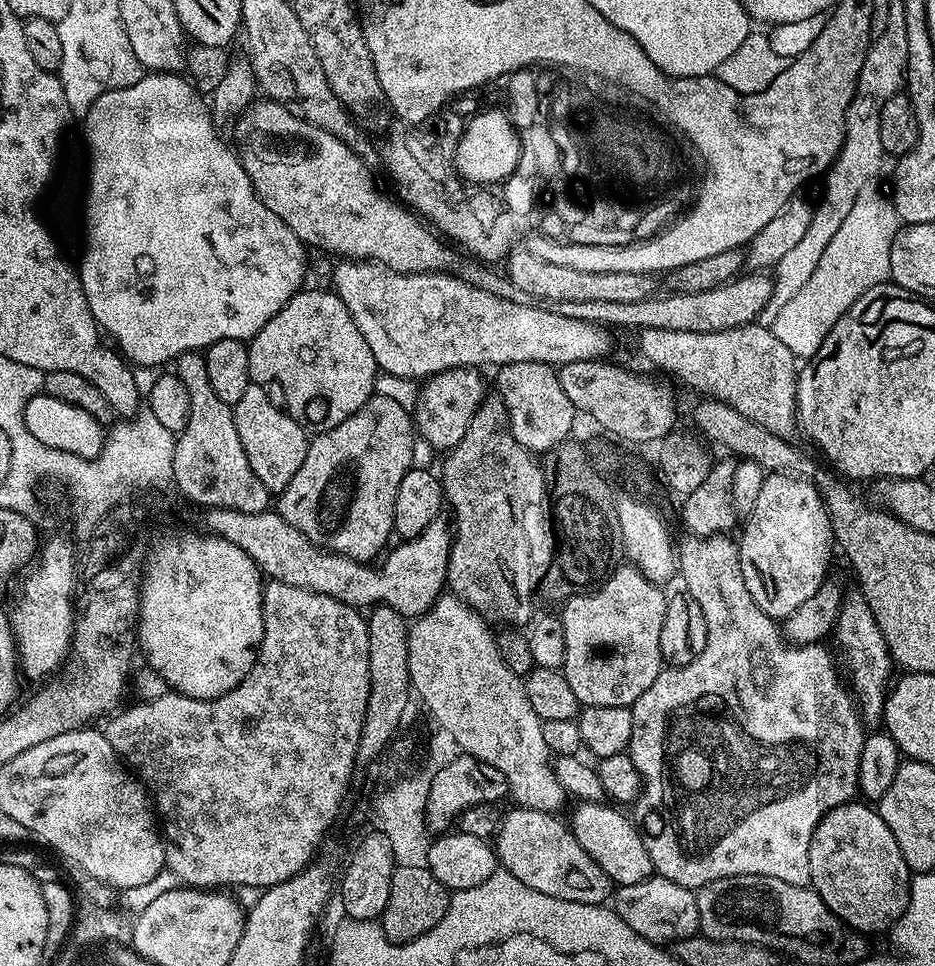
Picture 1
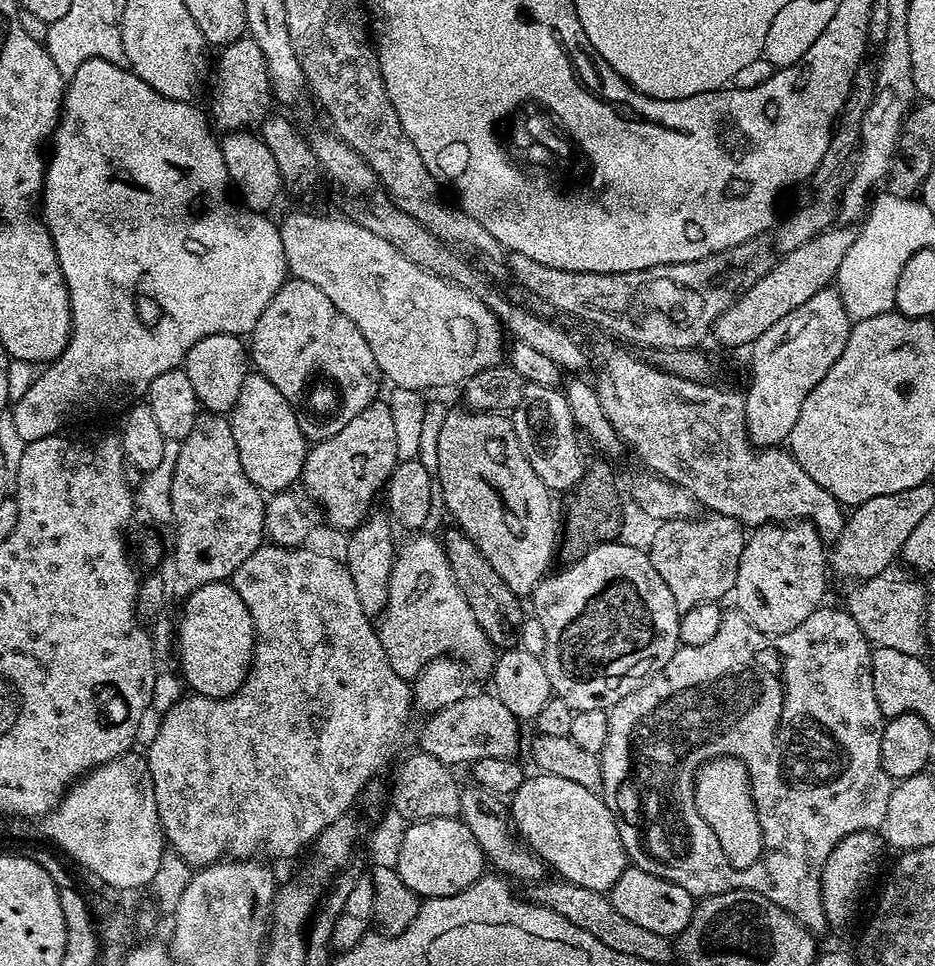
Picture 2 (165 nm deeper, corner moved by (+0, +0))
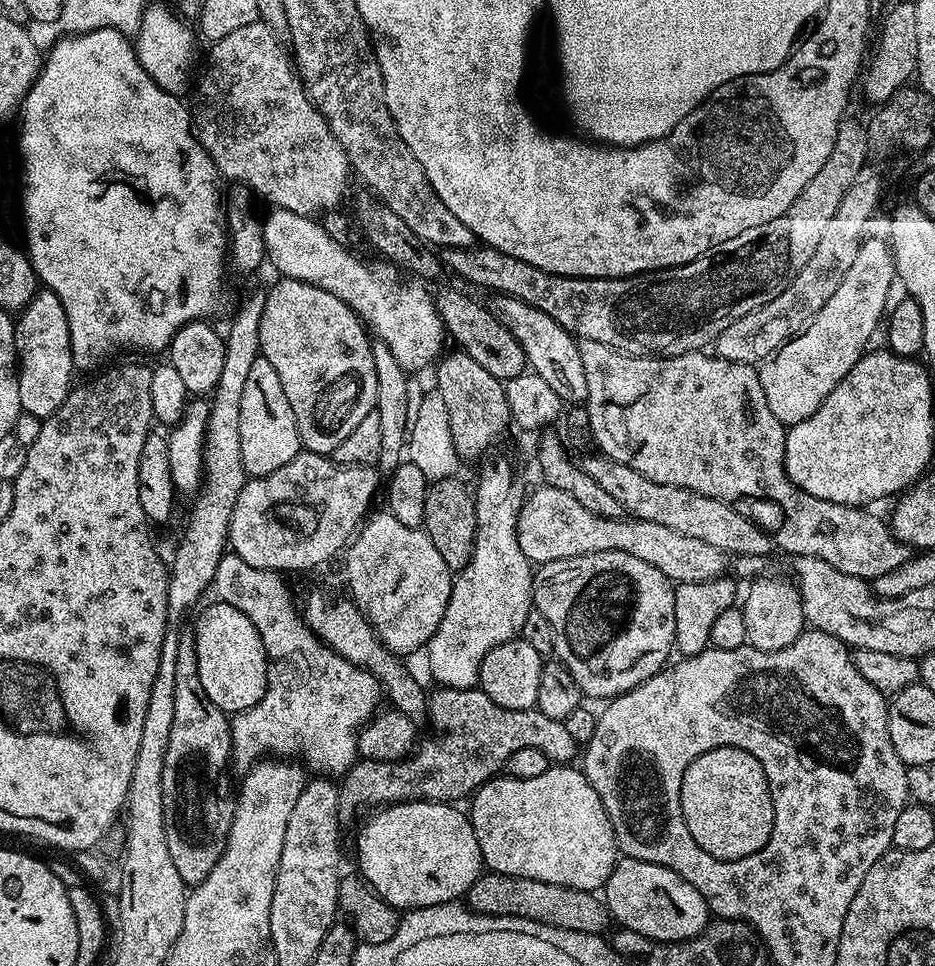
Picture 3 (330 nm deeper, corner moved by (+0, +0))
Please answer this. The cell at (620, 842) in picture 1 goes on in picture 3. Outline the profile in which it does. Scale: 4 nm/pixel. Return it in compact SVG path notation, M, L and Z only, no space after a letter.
M550 766L546 770L546 774L538 774L535 778L514 778L507 774L501 774L492 777L472 793L470 797L470 803L472 803L470 819L474 830L474 838L478 838L478 850L482 854L484 868L487 871L510 874L518 878L534 878L538 882L554 882L558 886L570 886L574 890L582 890L583 892L595 893L597 890L603 889L604 883L610 878L618 859L616 835L612 829L610 818L594 790L594 786L590 786L590 782L585 778L579 767L572 767L576 766Z

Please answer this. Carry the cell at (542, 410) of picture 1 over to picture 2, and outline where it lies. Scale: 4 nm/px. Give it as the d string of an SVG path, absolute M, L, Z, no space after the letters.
M525 383L522 402L512 409L510 419L526 458L530 458L530 466L534 466L534 474L538 474L553 493L571 493L584 476L586 461L580 457L580 448L576 445L578 429L563 391Z

